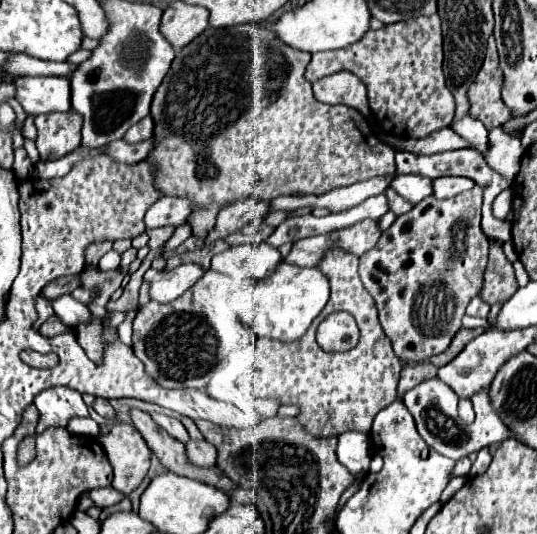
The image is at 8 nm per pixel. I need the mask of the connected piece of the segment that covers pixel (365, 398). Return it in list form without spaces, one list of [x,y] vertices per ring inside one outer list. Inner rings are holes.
[[[332,249],[318,267],[332,287],[328,305],[320,311],[316,321],[312,321],[300,341],[282,343],[262,337],[254,347],[246,349],[238,389],[246,397],[270,397],[282,405],[298,405],[298,421],[312,435],[332,437],[346,431],[368,433],[376,413],[398,399],[396,389],[402,361],[392,353],[392,345],[378,323],[376,305],[358,277],[358,259],[340,249]],[[334,311],[350,313],[360,327],[360,343],[346,353],[326,353],[316,343],[318,325]]]

